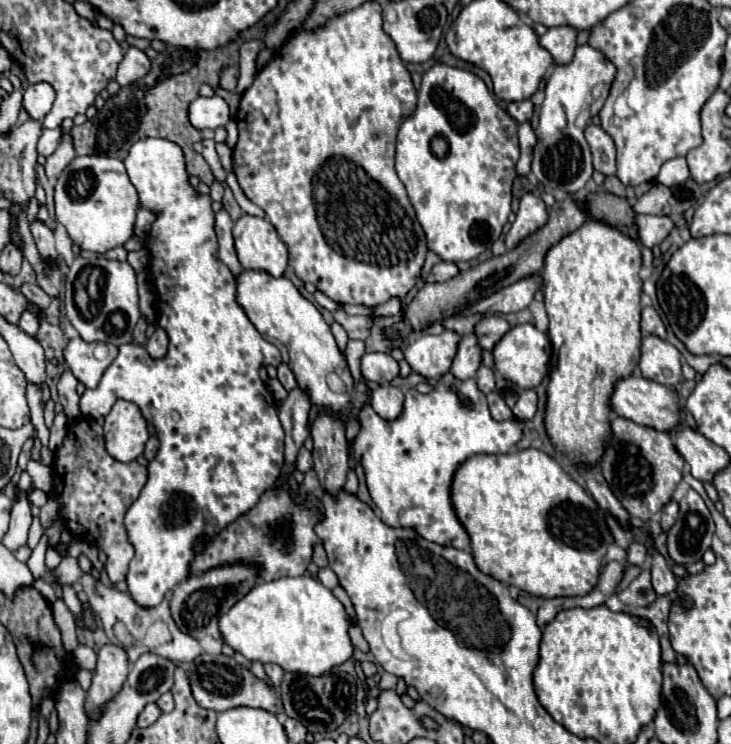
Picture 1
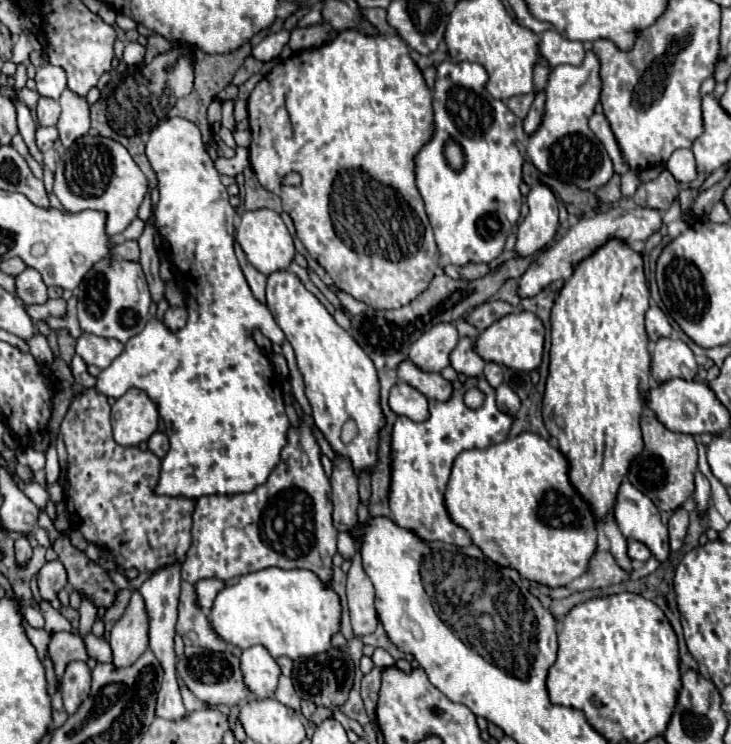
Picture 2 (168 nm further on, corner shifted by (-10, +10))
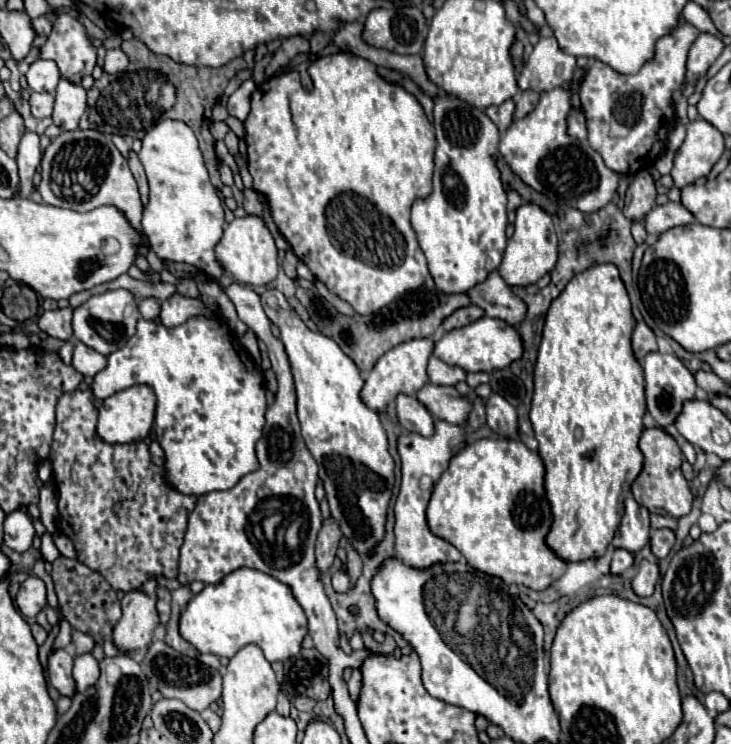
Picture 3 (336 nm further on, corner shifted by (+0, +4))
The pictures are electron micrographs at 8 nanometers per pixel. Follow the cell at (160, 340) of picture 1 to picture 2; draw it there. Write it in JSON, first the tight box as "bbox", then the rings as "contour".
{"bbox":[164,308,186,332],"contour":[[[168,308],[164,314],[164,324],[172,332],[180,330],[186,324],[186,308]]]}

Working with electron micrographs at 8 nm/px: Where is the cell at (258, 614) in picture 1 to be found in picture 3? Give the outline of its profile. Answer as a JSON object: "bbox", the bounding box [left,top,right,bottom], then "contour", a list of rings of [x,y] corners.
{"bbox":[178,568,306,662],"contour":[[[238,568],[228,576],[224,576],[218,584],[206,584],[202,592],[194,594],[180,614],[178,628],[182,638],[190,642],[194,648],[198,648],[202,654],[208,652],[208,654],[232,658],[236,650],[240,650],[242,646],[256,644],[262,648],[268,662],[276,662],[276,660],[284,662],[292,654],[296,654],[296,650],[300,650],[302,638],[306,634],[306,614],[302,606],[292,598],[292,590],[288,590],[288,586],[284,586],[282,582],[260,570]]]}

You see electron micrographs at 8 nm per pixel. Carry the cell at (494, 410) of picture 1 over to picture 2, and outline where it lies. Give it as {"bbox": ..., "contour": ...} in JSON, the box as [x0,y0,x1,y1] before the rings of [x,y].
{"bbox":[496,384,520,416],"contour":[[[500,384],[500,386],[496,388],[496,404],[498,404],[498,408],[500,408],[502,412],[514,416],[514,414],[518,412],[518,408],[520,408],[520,398],[516,396],[516,392],[514,392],[510,386]]]}

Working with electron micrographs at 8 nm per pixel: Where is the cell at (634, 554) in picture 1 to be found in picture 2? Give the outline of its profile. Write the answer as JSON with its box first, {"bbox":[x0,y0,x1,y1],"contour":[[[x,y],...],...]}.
{"bbox":[628,540,652,562],"contour":[[[630,540],[630,542],[628,542],[628,556],[630,556],[632,560],[636,560],[636,562],[646,562],[652,554],[650,554],[650,550],[646,548],[646,544],[642,544],[642,542],[638,542],[638,540]]]}

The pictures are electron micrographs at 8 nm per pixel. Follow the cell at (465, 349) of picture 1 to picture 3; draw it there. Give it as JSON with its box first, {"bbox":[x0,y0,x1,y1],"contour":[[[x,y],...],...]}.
{"bbox":[428,356,466,384],"contour":[[[436,356],[428,360],[428,378],[432,384],[458,384],[466,378],[466,372],[458,366],[450,366]]]}

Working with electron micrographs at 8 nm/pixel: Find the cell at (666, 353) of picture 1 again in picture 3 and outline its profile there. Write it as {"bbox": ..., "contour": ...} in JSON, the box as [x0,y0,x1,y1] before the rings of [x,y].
{"bbox":[644,352,696,428],"contour":[[[652,352],[644,358],[644,386],[646,386],[646,402],[648,412],[652,414],[658,428],[666,428],[676,422],[682,412],[684,402],[696,398],[696,382],[688,368],[674,356],[674,354],[660,354]]]}

